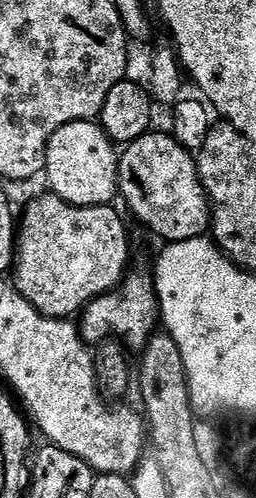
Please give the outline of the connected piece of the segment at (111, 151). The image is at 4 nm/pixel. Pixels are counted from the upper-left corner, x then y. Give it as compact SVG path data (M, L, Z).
M79 120L62 126L50 138L46 154L46 177L55 195L76 208L99 208L117 199L120 182L120 156L117 145L99 123Z

